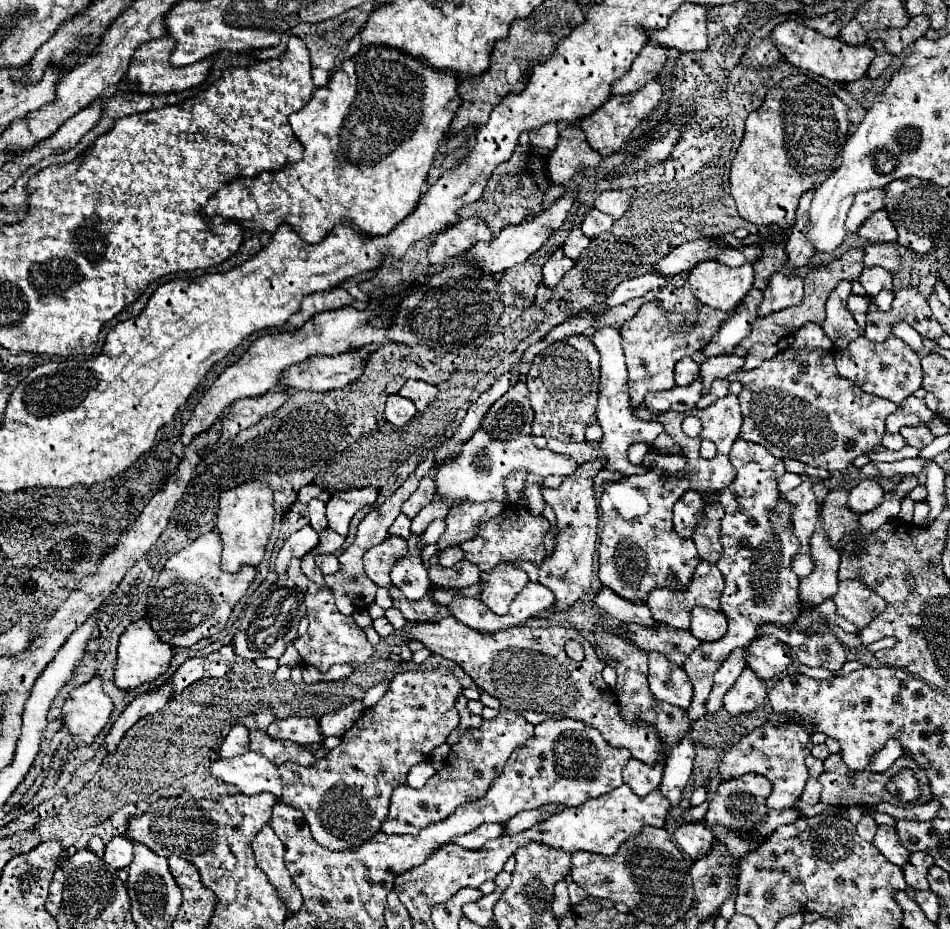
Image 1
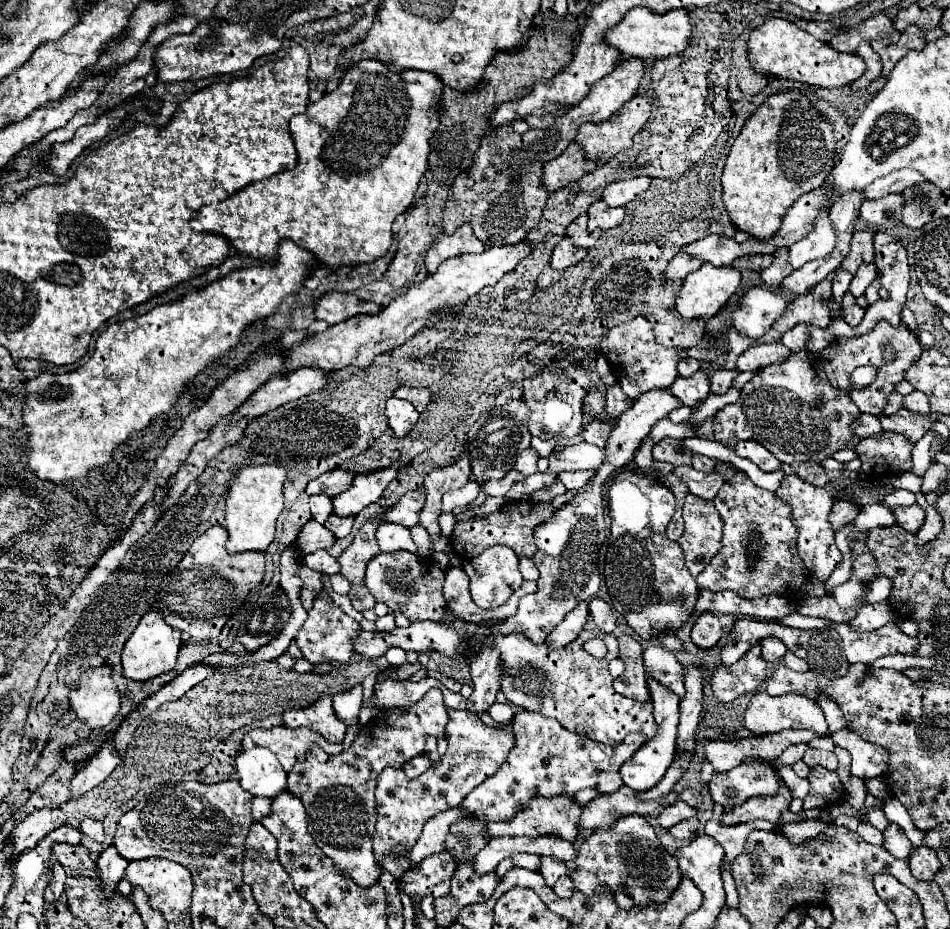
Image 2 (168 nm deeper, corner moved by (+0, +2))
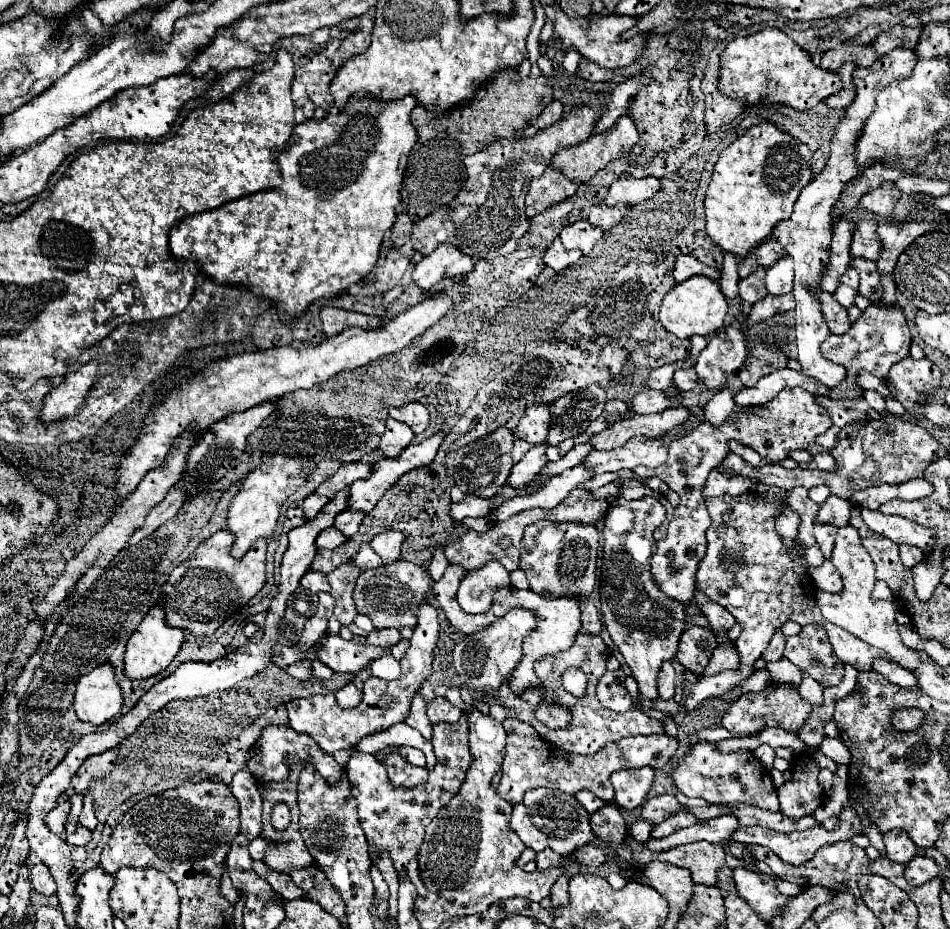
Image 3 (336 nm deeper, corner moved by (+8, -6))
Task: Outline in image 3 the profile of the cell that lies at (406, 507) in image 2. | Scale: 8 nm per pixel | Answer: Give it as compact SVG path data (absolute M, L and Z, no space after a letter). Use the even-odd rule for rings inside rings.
M387 531L387 533L379 533L379 537L371 541L371 547L379 553L379 557L383 557L385 563L393 563L399 559L403 539L405 537L401 531Z

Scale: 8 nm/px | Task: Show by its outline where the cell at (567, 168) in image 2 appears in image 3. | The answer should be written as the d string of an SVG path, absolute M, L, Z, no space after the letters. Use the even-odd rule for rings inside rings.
M549 165L545 169L545 173L539 179L531 181L531 185L529 185L529 193L525 199L527 217L535 217L549 205L571 197L577 191L577 187L579 187L579 181L571 181L571 179L563 177L563 173L559 173L559 169Z

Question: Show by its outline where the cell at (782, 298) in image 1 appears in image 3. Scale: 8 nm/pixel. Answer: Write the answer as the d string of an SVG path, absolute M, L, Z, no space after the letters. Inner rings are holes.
M733 321L727 329L715 333L701 351L695 363L697 377L709 389L721 389L727 383L727 377L743 367L747 355L749 347L745 329L739 321Z

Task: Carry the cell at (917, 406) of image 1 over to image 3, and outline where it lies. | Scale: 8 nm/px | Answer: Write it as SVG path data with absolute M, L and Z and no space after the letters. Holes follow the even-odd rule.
M865 391L865 401L879 413L885 411L885 399L877 391Z

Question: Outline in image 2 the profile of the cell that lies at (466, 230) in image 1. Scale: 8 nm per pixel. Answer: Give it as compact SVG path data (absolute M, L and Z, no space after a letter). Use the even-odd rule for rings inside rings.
M461 225L453 235L445 235L431 245L425 255L427 273L435 273L445 259L465 253L483 253L483 243L471 233L471 225Z

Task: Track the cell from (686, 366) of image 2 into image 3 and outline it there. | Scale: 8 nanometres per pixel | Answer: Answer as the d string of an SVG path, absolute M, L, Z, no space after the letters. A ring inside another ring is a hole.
M677 369L675 371L675 385L677 385L679 391L695 389L695 385L697 385L697 373L695 373L695 369Z

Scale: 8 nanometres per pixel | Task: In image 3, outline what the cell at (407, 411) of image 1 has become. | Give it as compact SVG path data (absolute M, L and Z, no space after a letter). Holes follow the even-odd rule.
M393 417L387 419L387 429L381 437L381 445L379 449L387 455L387 457L397 457L411 441L413 441L413 431L407 429L407 425L403 425L401 421L395 421Z

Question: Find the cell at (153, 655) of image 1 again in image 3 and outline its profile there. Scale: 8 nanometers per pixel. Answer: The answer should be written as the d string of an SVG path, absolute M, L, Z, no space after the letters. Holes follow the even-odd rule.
M153 607L145 615L145 619L139 623L135 633L129 637L127 649L125 649L125 677L127 679L131 679L131 681L147 679L147 677L153 677L153 675L161 673L163 669L167 669L171 665L171 661L175 659L177 651L181 649L183 631L167 627L163 617L165 617L163 609L161 607Z

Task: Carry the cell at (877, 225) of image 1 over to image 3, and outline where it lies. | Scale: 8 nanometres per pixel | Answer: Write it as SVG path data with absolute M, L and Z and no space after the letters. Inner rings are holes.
M885 183L885 185L881 185L879 189L875 189L875 191L871 191L871 193L865 193L865 195L861 197L859 205L861 205L865 211L873 213L875 219L883 221L883 219L889 219L889 217L891 217L893 207L897 205L899 197L901 197L899 189L897 189L893 183Z

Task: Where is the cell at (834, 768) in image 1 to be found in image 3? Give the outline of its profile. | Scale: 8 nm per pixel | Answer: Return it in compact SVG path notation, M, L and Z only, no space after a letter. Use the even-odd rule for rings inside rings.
M803 755L803 761L793 763L793 779L785 781L777 789L783 815L799 819L811 815L817 807L823 805L825 795L817 783L817 773L817 763L807 755Z

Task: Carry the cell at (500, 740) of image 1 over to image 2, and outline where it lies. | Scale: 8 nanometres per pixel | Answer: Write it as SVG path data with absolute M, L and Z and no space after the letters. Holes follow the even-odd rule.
M449 711L449 723L445 727L445 739L449 743L447 753L441 757L441 763L433 763L417 779L409 779L403 769L387 767L377 775L377 825L373 833L373 851L377 863L395 875L397 879L411 869L411 863L405 857L395 857L391 853L395 847L411 849L421 835L421 827L441 811L461 805L467 793L491 777L499 765L507 759L507 753L515 745L511 723L503 729L487 727L475 713L469 711Z

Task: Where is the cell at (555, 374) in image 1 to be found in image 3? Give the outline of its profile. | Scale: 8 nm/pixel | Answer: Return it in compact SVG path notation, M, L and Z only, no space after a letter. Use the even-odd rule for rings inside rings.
M529 405L517 425L517 437L541 445L547 439L547 429L551 427L551 405Z

